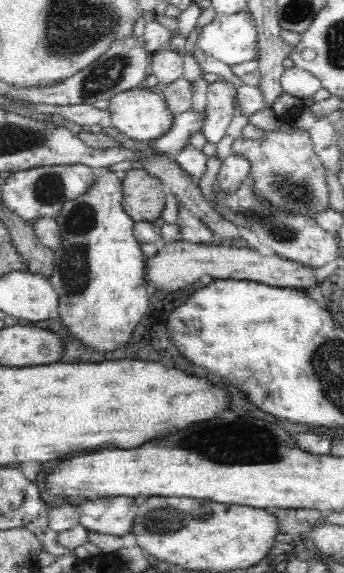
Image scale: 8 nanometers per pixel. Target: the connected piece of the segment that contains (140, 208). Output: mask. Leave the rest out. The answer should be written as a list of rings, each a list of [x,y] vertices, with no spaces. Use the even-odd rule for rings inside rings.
[[[136,166],[121,176],[121,180],[121,204],[134,222],[153,223],[161,217],[167,191],[161,179]]]

